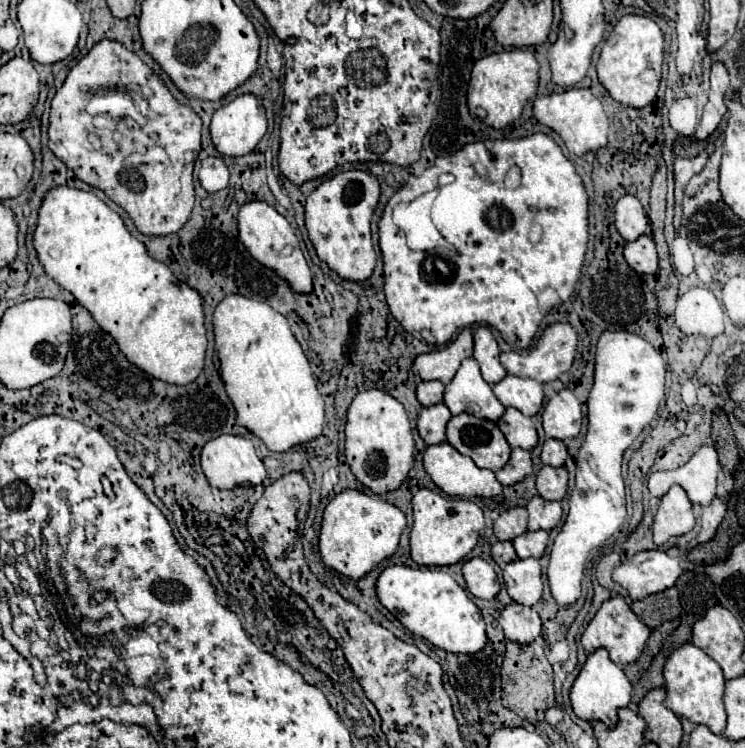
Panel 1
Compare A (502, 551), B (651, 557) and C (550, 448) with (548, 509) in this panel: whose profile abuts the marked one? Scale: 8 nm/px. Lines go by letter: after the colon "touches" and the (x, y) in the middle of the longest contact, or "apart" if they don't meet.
A: apart
B: apart
C: apart

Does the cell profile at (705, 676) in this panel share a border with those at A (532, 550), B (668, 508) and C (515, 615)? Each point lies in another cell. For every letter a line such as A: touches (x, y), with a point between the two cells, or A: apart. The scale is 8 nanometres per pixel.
A: apart
B: apart
C: apart

